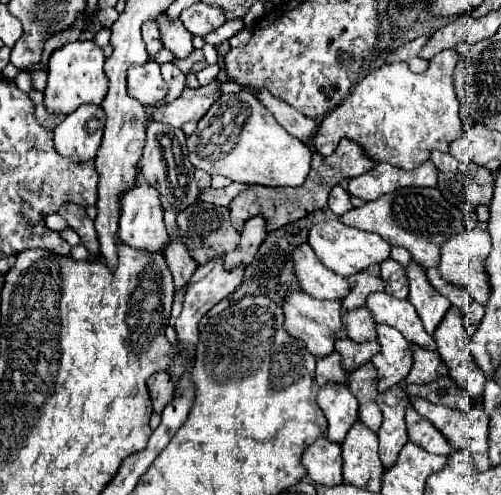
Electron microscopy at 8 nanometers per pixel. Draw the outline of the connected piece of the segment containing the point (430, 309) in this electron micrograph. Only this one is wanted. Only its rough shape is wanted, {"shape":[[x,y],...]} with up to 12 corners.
{"shape":[[409,263],[409,301],[425,331],[435,333],[451,303],[427,281],[417,263]]}

